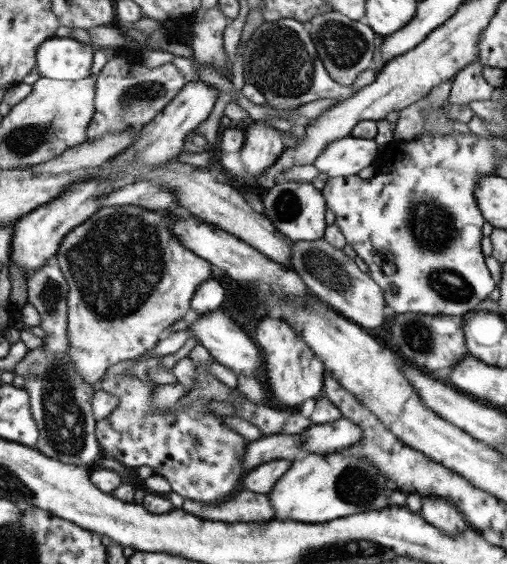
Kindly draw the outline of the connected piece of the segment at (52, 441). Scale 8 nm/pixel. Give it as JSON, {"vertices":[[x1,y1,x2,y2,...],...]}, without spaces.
{"vertices":[[44,265,26,280,26,284,28,300,42,314,41,327,46,334,42,337,44,346,29,350,16,368,16,375,27,378,24,388,31,396,31,409,39,424,40,438,34,448,60,462,92,469,103,456,96,436,97,420,93,411,96,386,84,380,68,354,69,282,59,265]]}

